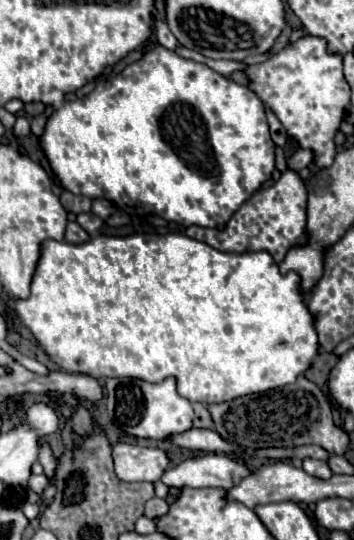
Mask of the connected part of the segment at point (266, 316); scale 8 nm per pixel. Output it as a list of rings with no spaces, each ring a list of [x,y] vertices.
[[[134,234],[126,238],[114,236],[94,236],[84,244],[68,244],[58,240],[46,240],[42,244],[40,262],[32,280],[32,294],[26,300],[16,300],[18,318],[32,330],[40,346],[50,354],[50,358],[64,368],[66,372],[90,374],[96,378],[140,378],[146,382],[162,382],[164,378],[176,378],[178,394],[190,402],[214,404],[226,402],[238,396],[266,392],[272,388],[280,388],[286,384],[294,384],[298,376],[302,376],[314,362],[318,354],[318,332],[316,332],[316,316],[308,310],[306,294],[302,290],[302,280],[296,272],[280,274],[278,264],[268,252],[220,252],[212,246],[188,238],[186,234]]]

